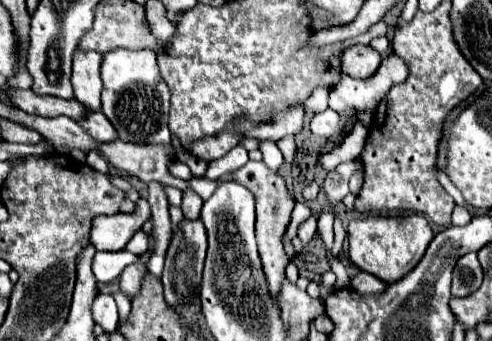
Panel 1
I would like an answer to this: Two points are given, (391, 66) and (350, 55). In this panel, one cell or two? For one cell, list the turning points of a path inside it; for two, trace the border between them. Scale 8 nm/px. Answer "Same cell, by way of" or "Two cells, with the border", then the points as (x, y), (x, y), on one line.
Two cells, with the border (342, 73), (345, 73), (347, 74), (347, 76), (356, 79), (367, 79), (373, 77), (373, 74), (376, 74), (376, 71), (379, 69), (382, 59)

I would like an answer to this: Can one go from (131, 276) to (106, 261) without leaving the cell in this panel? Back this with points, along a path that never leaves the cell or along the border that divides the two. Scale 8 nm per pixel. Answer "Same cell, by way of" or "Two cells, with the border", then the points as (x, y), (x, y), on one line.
Two cells, with the border (117, 280), (119, 279), (121, 272), (123, 272), (123, 270), (127, 266), (130, 266), (131, 264), (137, 264), (140, 261), (141, 257)

